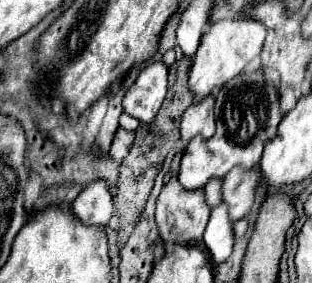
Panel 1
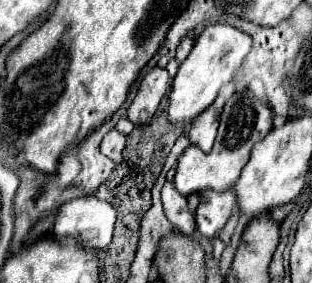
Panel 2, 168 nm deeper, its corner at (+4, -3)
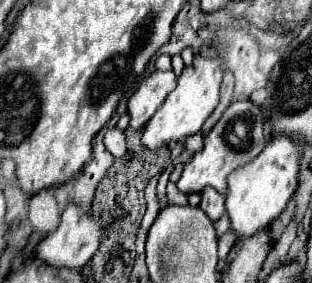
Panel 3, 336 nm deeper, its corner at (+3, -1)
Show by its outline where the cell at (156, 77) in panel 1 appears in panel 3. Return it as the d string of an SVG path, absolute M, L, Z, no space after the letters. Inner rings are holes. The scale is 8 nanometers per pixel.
M156 71L150 77L142 79L136 91L128 99L130 127L142 129L174 87L176 87L176 77L172 71Z

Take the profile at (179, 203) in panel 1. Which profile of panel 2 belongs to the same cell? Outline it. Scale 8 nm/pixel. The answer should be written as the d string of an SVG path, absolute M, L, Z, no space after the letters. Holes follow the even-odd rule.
M165 183L163 185L163 207L165 207L165 215L171 221L171 227L181 231L183 235L193 235L193 231L197 229L195 225L195 215L189 213L187 209L187 197L181 195L173 183Z

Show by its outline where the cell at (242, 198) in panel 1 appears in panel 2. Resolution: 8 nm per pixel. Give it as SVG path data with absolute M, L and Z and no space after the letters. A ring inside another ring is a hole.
M203 191L201 193L201 203L195 211L195 221L197 221L197 231L207 237L213 239L223 225L227 223L227 219L231 217L235 209L235 195L233 191Z

